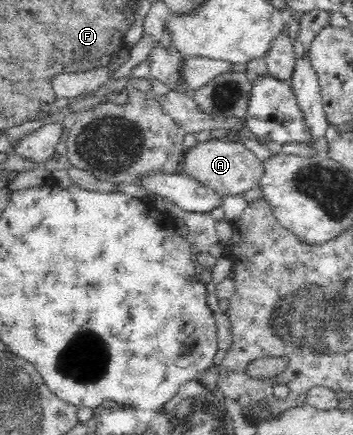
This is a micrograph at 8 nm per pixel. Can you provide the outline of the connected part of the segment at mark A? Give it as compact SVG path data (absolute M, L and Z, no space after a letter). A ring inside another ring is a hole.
M208 140L198 142L194 147L187 148L184 155L184 175L188 175L203 185L214 188L223 195L243 195L252 188L259 187L265 166L251 150L248 150L239 141Z

